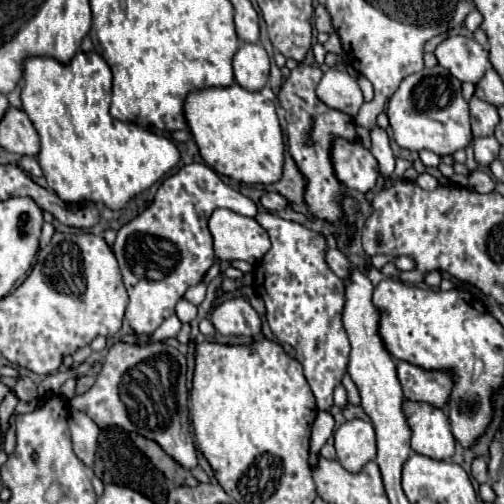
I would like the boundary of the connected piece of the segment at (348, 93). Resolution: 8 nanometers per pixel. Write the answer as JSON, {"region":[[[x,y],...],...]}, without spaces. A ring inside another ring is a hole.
{"region":[[[328,69],[316,87],[316,95],[328,107],[356,117],[360,105],[364,103],[362,91],[354,77],[340,69]]]}

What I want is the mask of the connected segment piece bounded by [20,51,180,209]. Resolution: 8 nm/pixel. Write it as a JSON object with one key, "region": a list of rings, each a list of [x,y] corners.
{"region":[[[78,51],[68,63],[60,63],[58,59],[54,57],[26,57],[24,59],[24,87],[22,87],[22,109],[28,113],[30,121],[34,123],[38,135],[40,135],[40,153],[38,153],[38,163],[44,171],[44,177],[48,181],[48,187],[52,185],[52,189],[58,193],[58,197],[62,197],[62,201],[66,203],[86,203],[86,201],[92,201],[92,203],[104,203],[106,207],[110,209],[122,209],[134,195],[142,193],[144,189],[152,187],[160,177],[164,177],[178,161],[180,161],[180,153],[176,149],[176,145],[162,137],[162,135],[156,135],[156,133],[150,133],[148,129],[140,127],[138,123],[130,123],[130,121],[118,121],[114,119],[108,109],[110,109],[110,85],[112,85],[112,71],[108,67],[108,63],[96,53],[96,51],[90,51],[90,53],[84,53],[84,51]]]}

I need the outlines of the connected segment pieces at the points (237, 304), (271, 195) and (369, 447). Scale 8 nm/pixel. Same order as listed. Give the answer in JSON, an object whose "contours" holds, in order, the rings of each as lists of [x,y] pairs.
{"contours":[[[[232,297],[222,301],[210,315],[212,325],[222,335],[248,335],[260,333],[260,315],[252,309],[246,297]]],[[[266,191],[266,193],[260,197],[260,205],[262,205],[264,209],[268,209],[268,211],[280,213],[280,211],[284,211],[284,207],[288,205],[288,201],[286,201],[280,193],[276,193],[276,191]]],[[[362,419],[346,421],[334,433],[334,447],[344,469],[360,471],[376,457],[376,435],[372,423]]]]}

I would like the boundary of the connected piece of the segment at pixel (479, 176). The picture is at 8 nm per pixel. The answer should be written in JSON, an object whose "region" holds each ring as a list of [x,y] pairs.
{"region":[[[476,169],[476,171],[470,171],[468,175],[468,187],[478,193],[490,193],[494,191],[494,179],[490,179],[486,173]]]}

